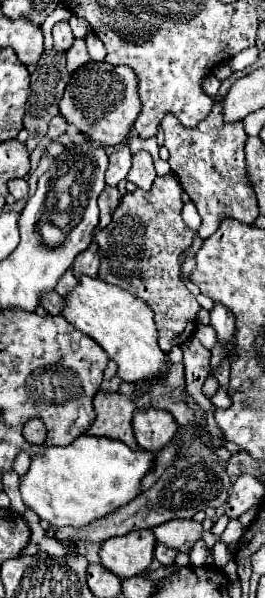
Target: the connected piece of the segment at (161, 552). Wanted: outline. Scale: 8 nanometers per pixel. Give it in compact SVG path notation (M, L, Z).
M157 545L155 549L155 559L161 563L161 565L173 565L175 563L175 557L177 557L177 551L175 549L169 549L165 545Z

